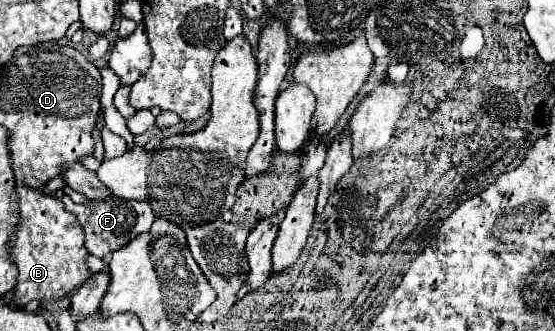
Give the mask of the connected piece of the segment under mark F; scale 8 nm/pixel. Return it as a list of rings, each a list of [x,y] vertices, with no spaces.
[[[57,191],[54,195],[80,221],[80,227],[86,233],[86,249],[88,249],[88,253],[92,253],[92,255],[96,255],[100,259],[106,259],[116,249],[122,249],[128,241],[132,241],[132,237],[136,237],[140,233],[148,233],[148,229],[152,227],[152,223],[156,219],[154,211],[148,205],[148,201],[126,201],[126,199],[118,199],[118,197],[110,195],[104,201],[90,201],[90,205],[76,205],[63,192]]]

